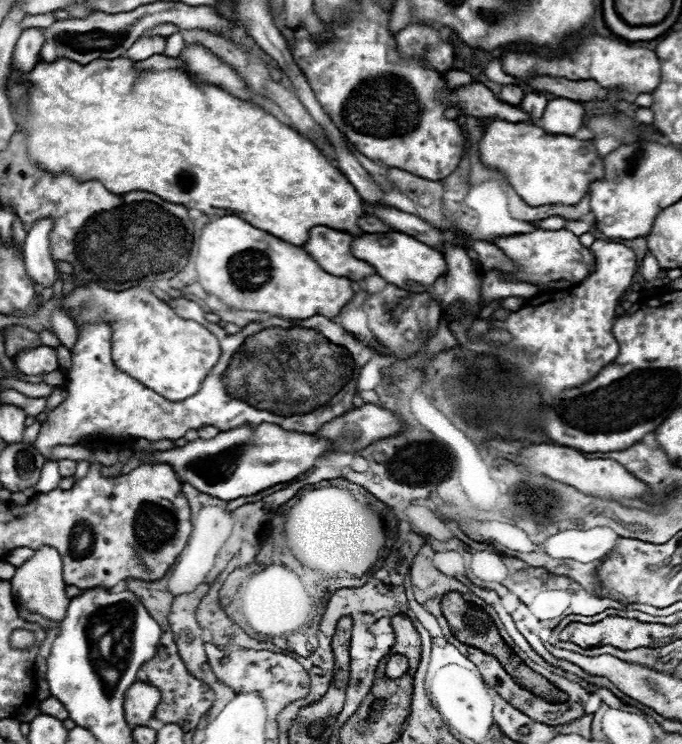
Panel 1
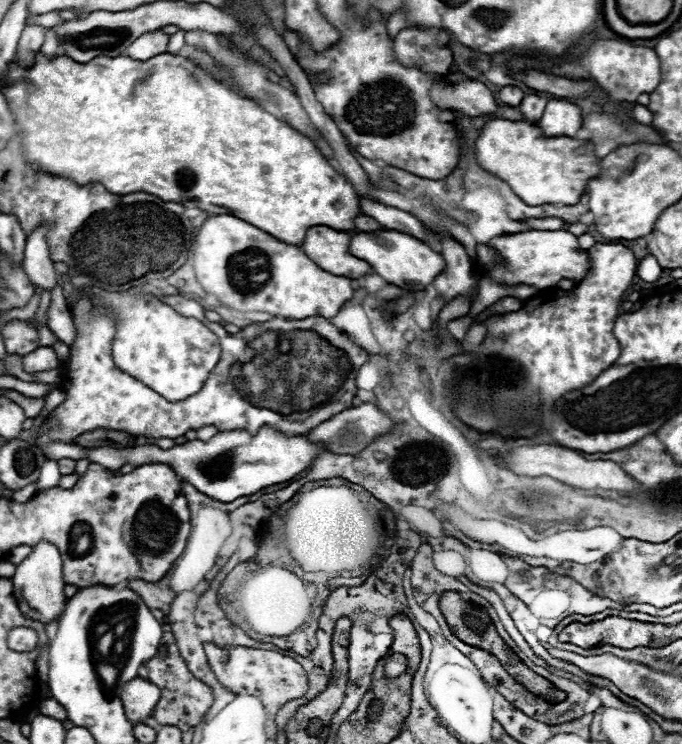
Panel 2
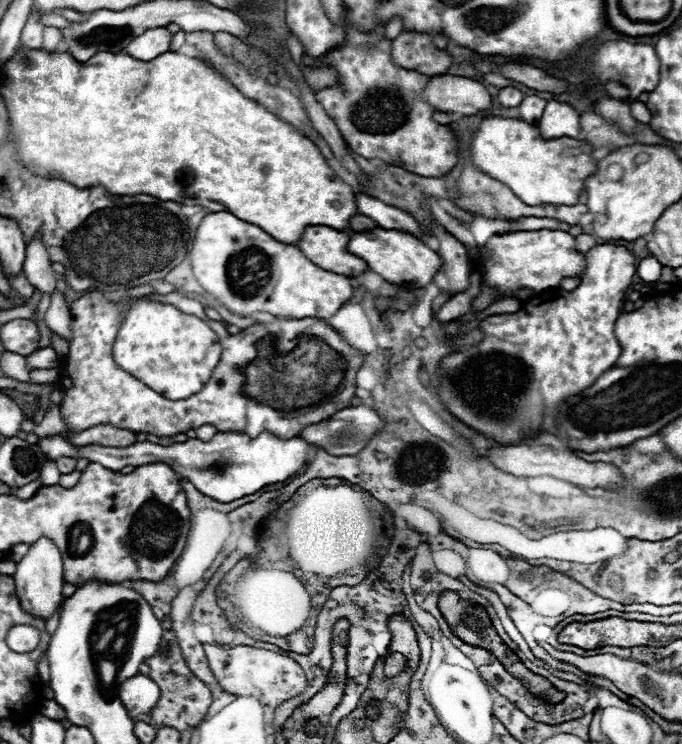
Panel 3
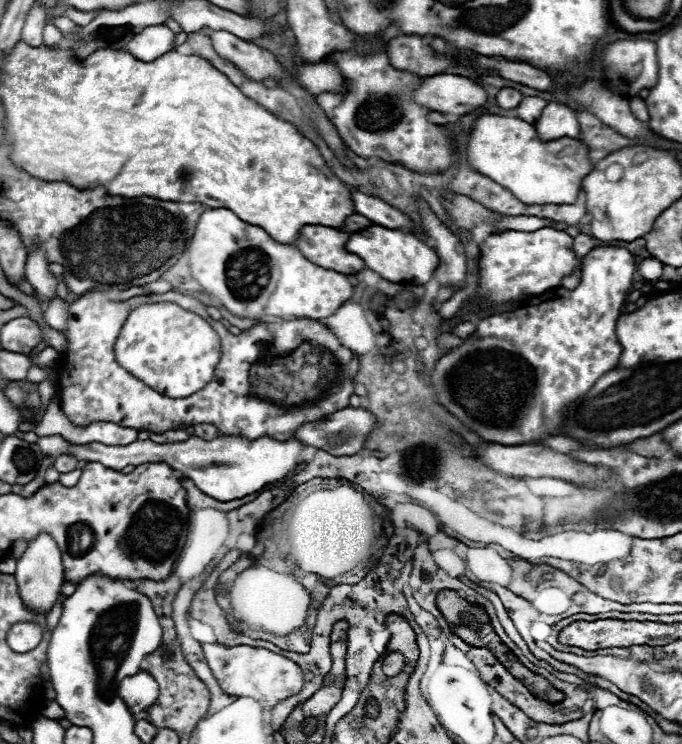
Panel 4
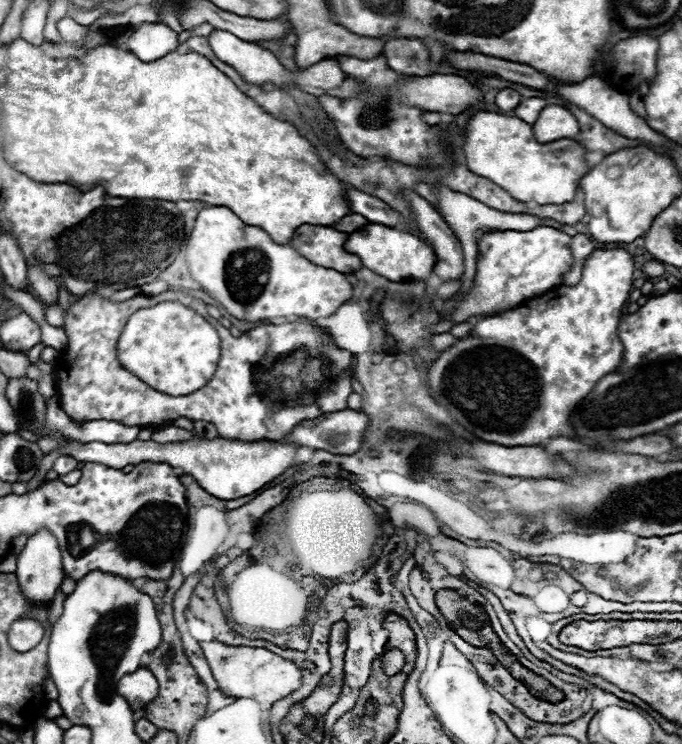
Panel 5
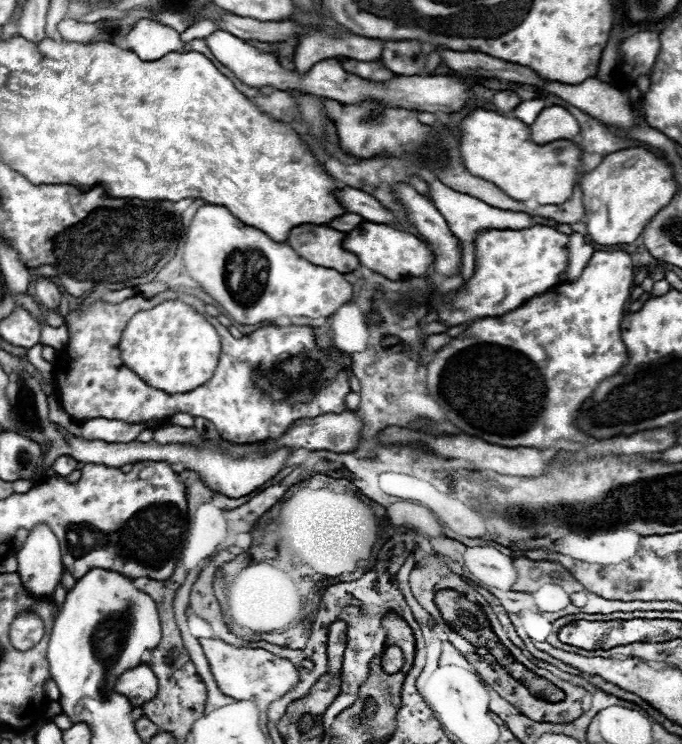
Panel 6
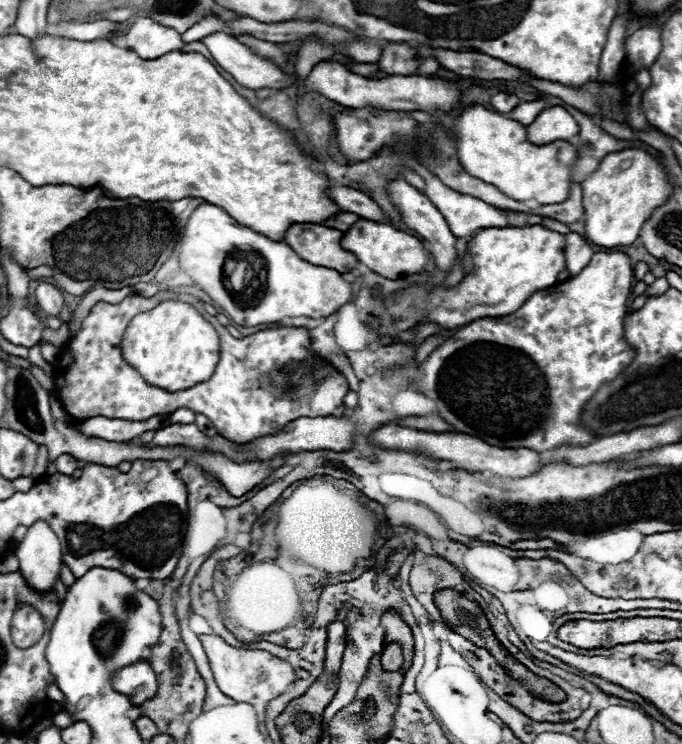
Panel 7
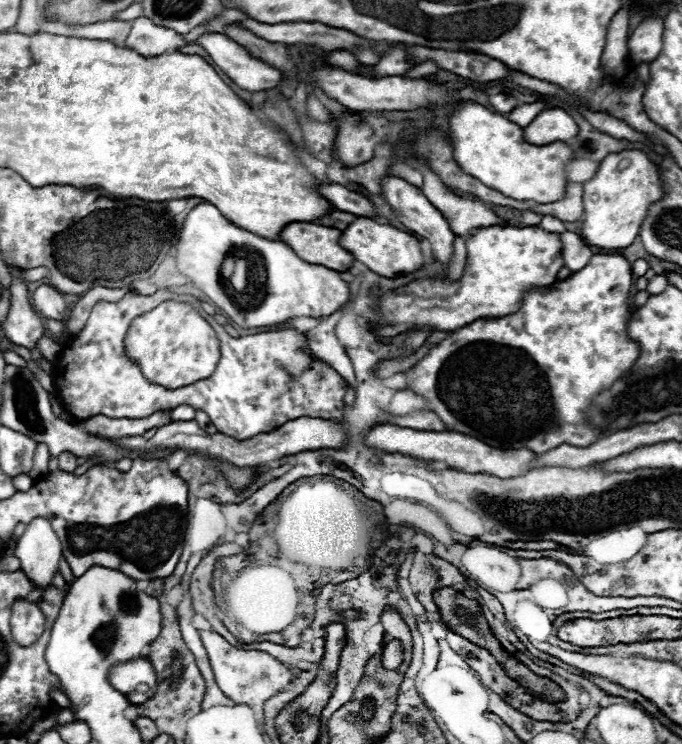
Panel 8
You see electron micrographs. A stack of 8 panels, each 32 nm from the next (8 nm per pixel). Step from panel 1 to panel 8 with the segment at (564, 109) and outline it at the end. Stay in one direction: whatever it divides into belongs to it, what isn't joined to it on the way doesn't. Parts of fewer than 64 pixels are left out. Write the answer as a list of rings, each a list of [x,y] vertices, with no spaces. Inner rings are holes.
[[[550,108],[540,112],[526,128],[524,138],[530,144],[546,146],[552,142],[568,142],[578,134],[578,124],[562,108]]]

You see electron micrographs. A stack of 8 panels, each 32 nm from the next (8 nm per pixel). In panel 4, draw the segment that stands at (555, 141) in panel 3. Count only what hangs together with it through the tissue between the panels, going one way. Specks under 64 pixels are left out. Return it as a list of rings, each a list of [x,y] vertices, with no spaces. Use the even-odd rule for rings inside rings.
[[[496,114],[480,116],[468,142],[470,166],[508,188],[524,204],[574,204],[582,180],[594,170],[588,152],[590,148],[574,138],[542,142],[528,122]]]

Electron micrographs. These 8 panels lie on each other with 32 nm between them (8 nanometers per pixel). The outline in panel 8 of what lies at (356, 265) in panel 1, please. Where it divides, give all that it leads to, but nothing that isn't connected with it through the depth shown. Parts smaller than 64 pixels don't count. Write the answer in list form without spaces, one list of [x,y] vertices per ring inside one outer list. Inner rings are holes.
[[[292,222],[282,230],[282,242],[286,242],[304,262],[346,272],[354,264],[354,256],[338,244],[340,236],[340,230],[312,222]]]

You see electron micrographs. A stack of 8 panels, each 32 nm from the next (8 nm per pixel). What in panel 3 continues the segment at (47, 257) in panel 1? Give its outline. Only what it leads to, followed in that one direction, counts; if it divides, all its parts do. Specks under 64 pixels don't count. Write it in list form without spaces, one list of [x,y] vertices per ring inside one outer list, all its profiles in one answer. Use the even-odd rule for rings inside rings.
[[[36,234],[26,246],[24,274],[30,280],[30,284],[36,290],[40,290],[42,294],[52,294],[56,290],[56,274],[52,270],[48,250],[46,250],[40,234]]]

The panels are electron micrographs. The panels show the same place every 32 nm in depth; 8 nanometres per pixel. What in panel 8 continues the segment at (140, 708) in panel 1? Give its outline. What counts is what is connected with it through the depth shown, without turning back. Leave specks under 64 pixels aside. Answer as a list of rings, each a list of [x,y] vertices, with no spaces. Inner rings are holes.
[[[136,658],[114,666],[110,670],[110,684],[132,704],[144,704],[150,700],[158,686],[154,666],[146,658]]]

